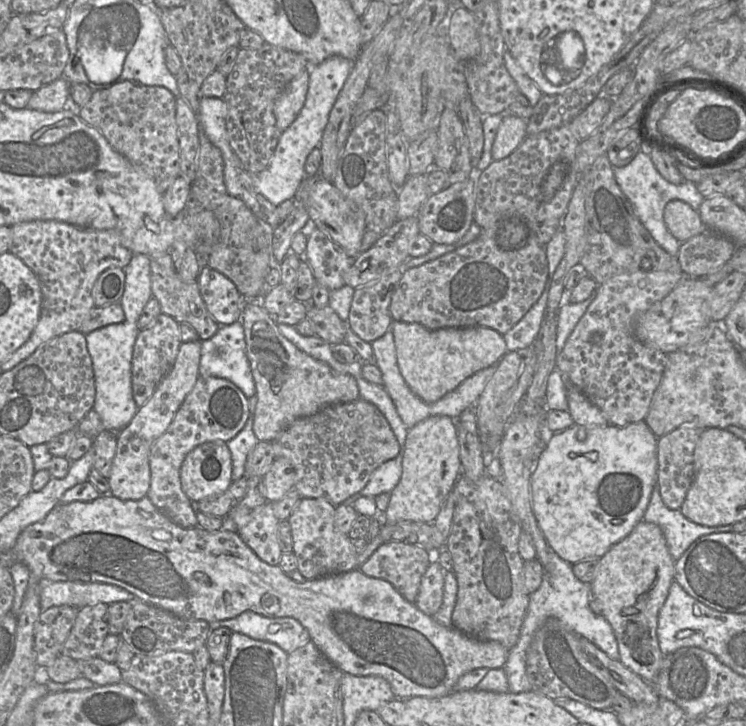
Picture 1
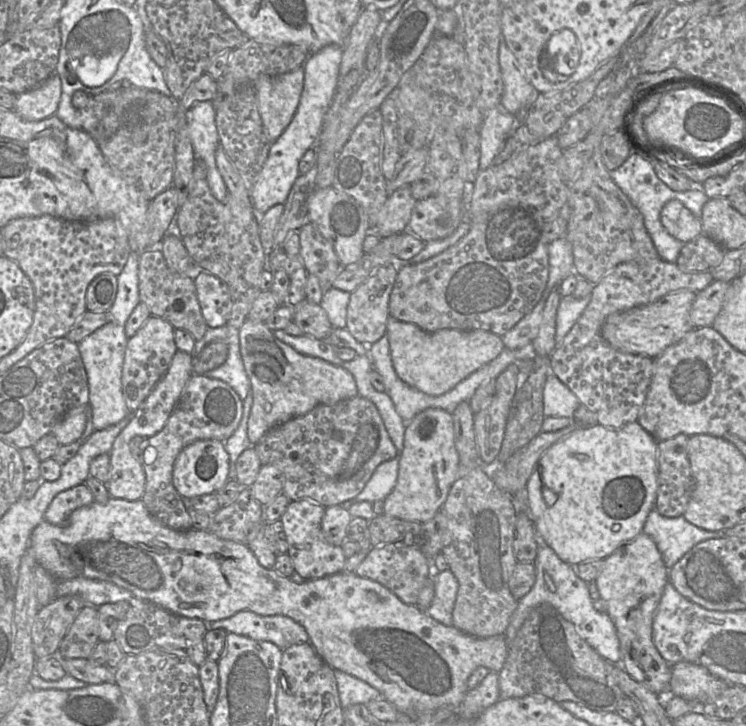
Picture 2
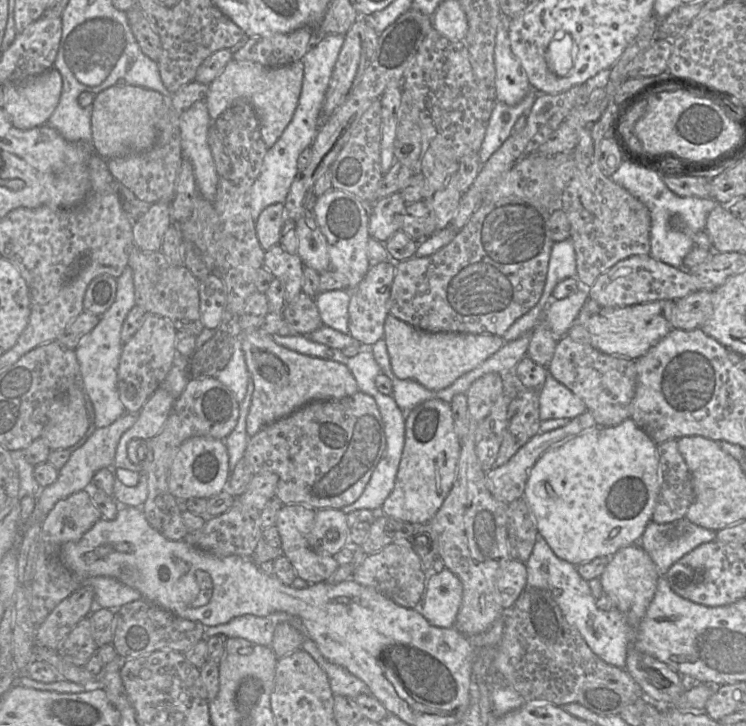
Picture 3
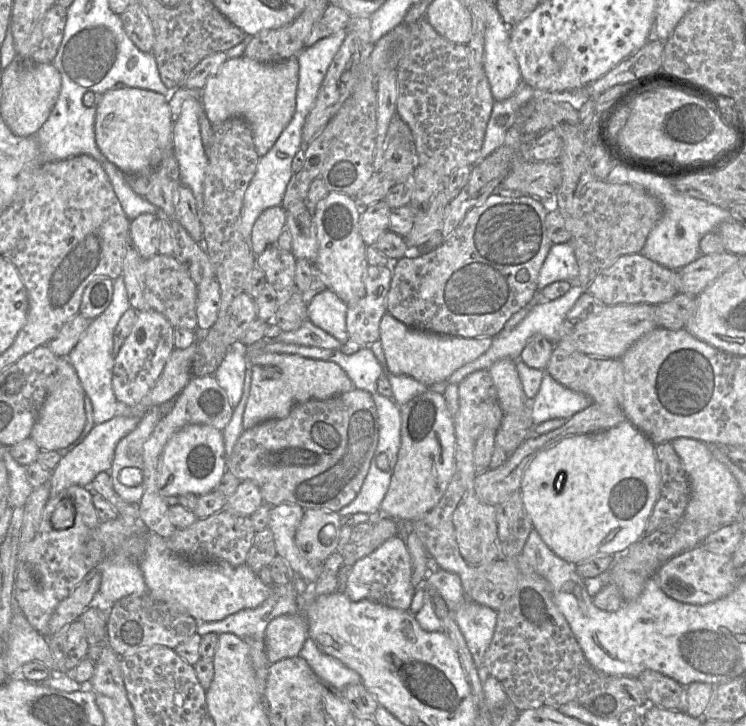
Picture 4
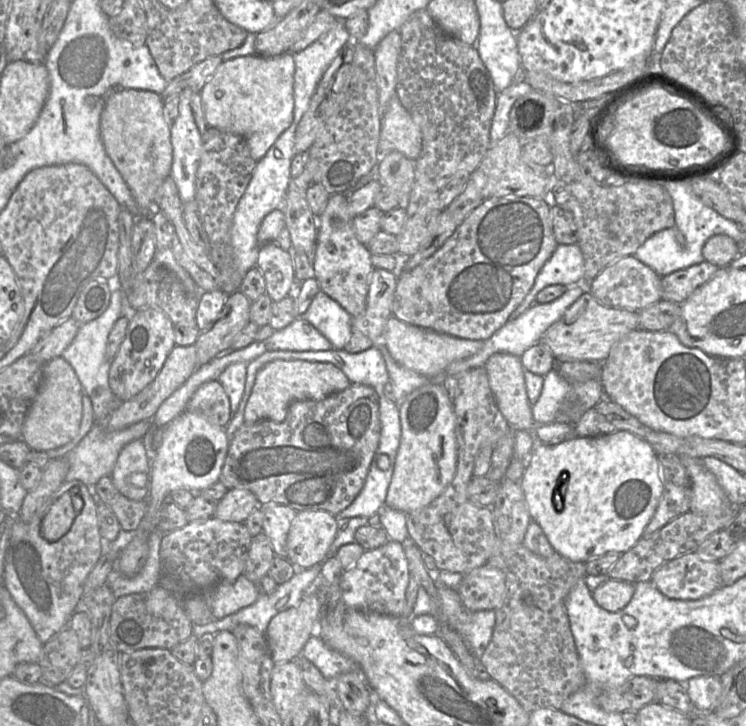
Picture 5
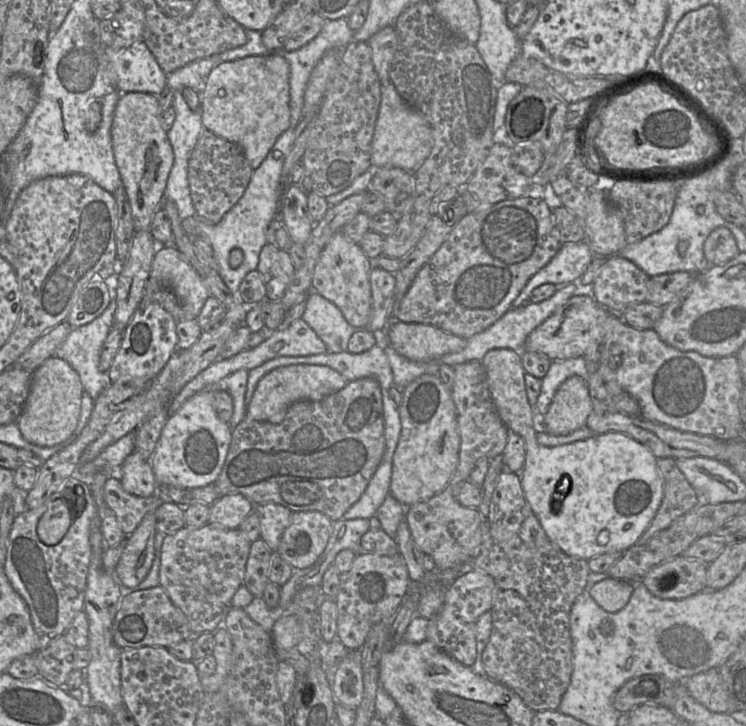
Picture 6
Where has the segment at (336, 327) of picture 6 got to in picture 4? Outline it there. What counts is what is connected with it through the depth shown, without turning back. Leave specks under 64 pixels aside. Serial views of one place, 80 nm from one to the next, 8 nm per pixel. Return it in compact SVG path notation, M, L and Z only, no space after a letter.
M326 289L308 304L307 317L315 326L344 344L349 339L346 327L347 308L348 305L333 291Z

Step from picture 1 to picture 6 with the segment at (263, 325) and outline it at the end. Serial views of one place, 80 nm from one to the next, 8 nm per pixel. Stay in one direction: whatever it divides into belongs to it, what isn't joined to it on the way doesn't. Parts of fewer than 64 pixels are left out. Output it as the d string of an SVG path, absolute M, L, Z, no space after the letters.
M296 364L276 368L259 380L246 409L246 419L279 424L292 403L300 400L323 400L343 389L347 383L339 372L328 366Z

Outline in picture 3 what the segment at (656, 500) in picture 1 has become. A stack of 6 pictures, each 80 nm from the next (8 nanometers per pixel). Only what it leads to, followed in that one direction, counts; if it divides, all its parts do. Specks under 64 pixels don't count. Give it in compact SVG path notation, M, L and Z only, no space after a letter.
M682 518L664 524L650 521L639 544L650 555L659 576L664 576L682 556L697 546L714 540L715 537L715 531Z

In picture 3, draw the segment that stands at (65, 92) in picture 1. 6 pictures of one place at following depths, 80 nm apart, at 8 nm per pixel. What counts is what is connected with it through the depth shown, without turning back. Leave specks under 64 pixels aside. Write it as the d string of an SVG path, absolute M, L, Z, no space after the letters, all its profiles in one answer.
M53 67L22 82L6 83L1 86L3 86L4 90L3 110L10 122L18 129L28 130L48 122L59 103L63 80L59 71Z

